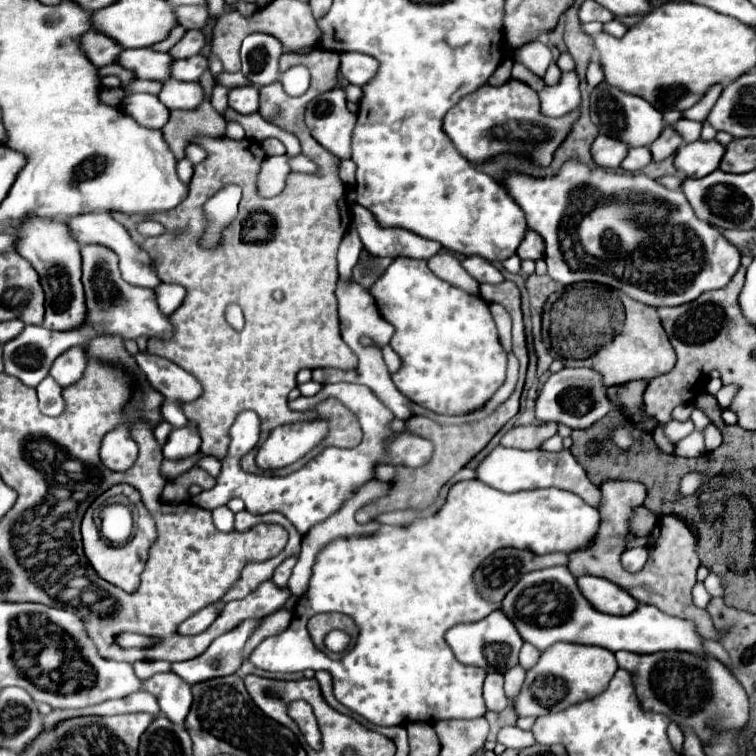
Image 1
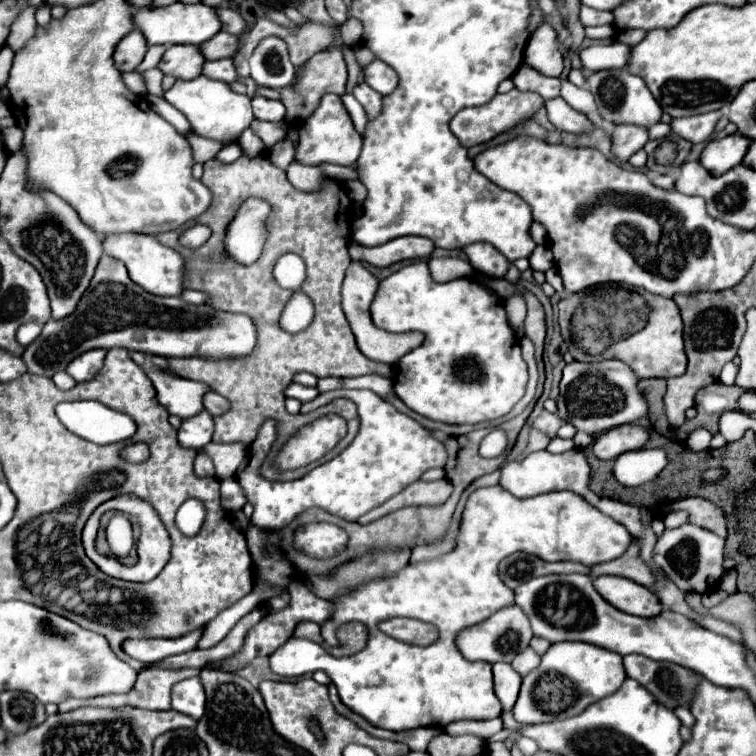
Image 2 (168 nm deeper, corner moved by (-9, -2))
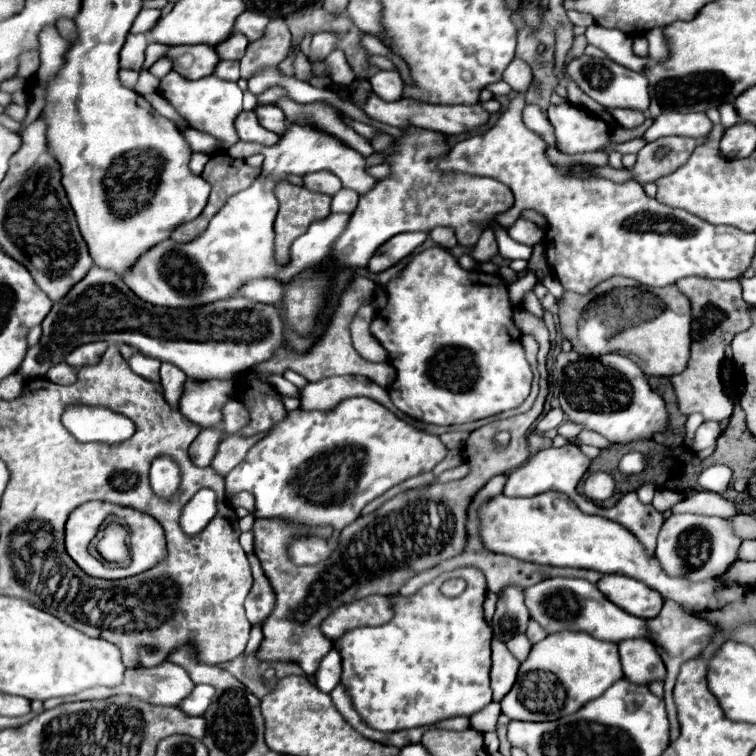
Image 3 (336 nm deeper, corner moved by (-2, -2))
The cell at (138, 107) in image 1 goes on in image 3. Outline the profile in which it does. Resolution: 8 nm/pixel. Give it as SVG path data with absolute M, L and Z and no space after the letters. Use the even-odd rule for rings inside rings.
M180 128L182 136L186 138L186 142L190 144L190 148L194 152L204 152L204 154L212 154L218 148L216 138L204 134L204 132L196 132L194 128Z

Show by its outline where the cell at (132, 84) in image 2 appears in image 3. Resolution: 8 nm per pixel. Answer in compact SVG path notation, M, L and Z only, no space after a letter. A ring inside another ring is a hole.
M148 70L142 71L143 72L140 74L140 78L138 79L134 90L140 95L145 95L154 91L158 91L160 80L150 74Z

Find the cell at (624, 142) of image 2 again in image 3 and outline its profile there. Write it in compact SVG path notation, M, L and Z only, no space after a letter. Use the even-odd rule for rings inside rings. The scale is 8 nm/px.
M616 110L616 112L610 112L612 116L614 116L614 120L622 126L622 128L636 128L636 126L640 126L642 122L644 122L644 114L642 112L628 112L628 110Z

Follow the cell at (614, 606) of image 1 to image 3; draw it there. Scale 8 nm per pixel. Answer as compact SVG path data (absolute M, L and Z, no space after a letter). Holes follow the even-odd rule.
M606 574L598 580L596 586L612 604L620 606L632 616L650 620L658 616L662 608L662 596L656 590L624 574Z

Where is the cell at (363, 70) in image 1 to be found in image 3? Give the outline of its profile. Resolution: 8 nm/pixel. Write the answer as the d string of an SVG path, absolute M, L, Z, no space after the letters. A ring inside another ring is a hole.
M380 70L370 78L370 86L380 98L394 102L394 100L402 98L404 82L396 70Z

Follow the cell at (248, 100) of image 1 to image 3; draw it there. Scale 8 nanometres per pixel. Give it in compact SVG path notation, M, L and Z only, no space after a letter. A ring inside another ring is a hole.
M258 104L254 112L256 112L256 116L258 116L258 122L260 122L264 128L268 128L268 130L272 130L272 132L276 132L276 134L286 134L288 122L286 122L284 112L282 112L278 106L270 106L270 104L262 106L262 104Z

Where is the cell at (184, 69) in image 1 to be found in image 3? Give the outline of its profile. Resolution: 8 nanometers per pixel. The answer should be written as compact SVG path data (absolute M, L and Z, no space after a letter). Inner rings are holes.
M222 60L220 64L216 64L214 68L214 74L222 80L230 80L230 82L236 82L240 78L238 74L238 62L228 62L228 60Z

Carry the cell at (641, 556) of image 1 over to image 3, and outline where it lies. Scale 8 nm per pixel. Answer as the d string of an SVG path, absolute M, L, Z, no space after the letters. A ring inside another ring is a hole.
M672 514L660 528L656 558L662 570L674 578L686 578L690 582L702 582L720 576L736 560L742 540L734 536L728 522L718 516L696 514Z

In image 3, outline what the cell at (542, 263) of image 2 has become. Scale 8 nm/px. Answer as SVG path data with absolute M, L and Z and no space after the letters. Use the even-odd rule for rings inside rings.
M528 268L526 274L524 274L520 280L516 280L514 284L508 286L508 292L510 292L510 300L512 300L512 304L518 306L522 294L528 292L528 290L532 290L534 284L536 284L536 272L532 272L532 268Z

